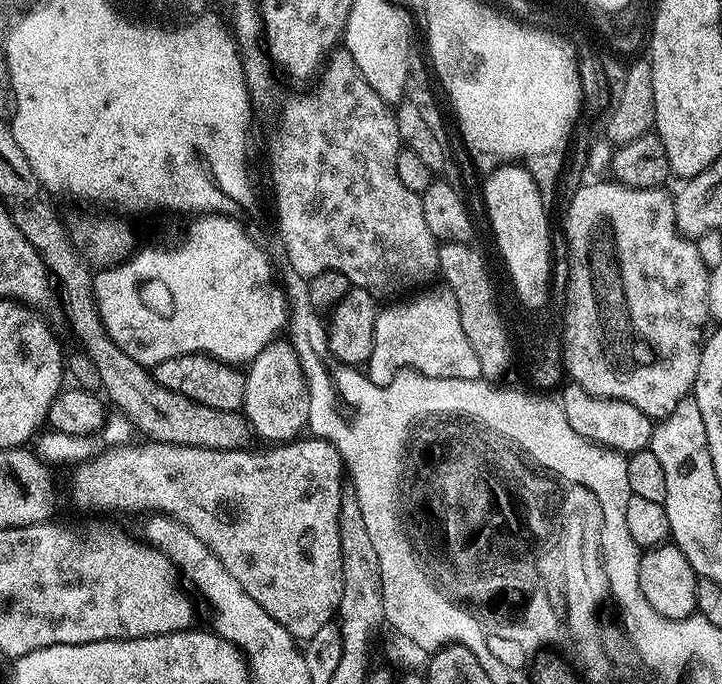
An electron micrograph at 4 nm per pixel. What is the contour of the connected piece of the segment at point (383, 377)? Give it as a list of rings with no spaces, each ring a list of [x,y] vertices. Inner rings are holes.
[[[436,287],[397,299],[389,308],[377,311],[374,346],[366,365],[370,382],[389,384],[401,370],[421,372],[430,378],[481,379],[478,354],[474,354],[474,346],[462,331],[462,318],[458,318],[458,302],[449,288]]]

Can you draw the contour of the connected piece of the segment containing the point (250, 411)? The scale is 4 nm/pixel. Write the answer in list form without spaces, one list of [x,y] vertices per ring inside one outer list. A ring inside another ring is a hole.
[[[273,342],[262,350],[247,365],[244,377],[244,407],[242,415],[247,421],[249,429],[256,432],[262,439],[268,440],[273,445],[283,444],[289,440],[295,440],[307,429],[308,415],[310,414],[310,396],[308,383],[304,377],[302,366],[298,362],[298,354],[292,348],[291,343]]]

